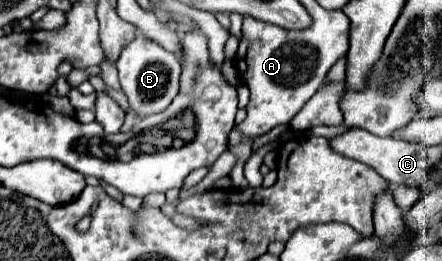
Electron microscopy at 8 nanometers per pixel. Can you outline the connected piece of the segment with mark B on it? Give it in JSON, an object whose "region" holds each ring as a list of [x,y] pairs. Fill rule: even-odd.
{"region":[[[136,37],[132,43],[128,43],[120,53],[116,67],[120,73],[120,87],[126,93],[132,111],[142,117],[164,111],[180,89],[180,61],[174,53],[146,37]]]}

